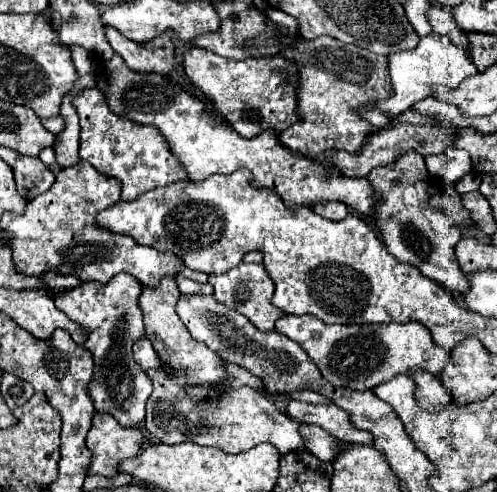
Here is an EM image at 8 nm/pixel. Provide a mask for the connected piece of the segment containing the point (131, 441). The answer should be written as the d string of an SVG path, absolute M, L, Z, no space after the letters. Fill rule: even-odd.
M97 413L93 427L87 435L87 449L93 453L89 475L117 475L117 463L125 457L135 457L143 445L143 433L139 429L121 429L107 413Z

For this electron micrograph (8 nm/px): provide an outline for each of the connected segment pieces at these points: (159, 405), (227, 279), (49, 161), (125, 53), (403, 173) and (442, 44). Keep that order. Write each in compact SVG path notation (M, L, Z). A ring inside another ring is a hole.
M163 277L157 287L143 287L139 297L147 339L153 343L153 349L163 363L161 367L145 371L153 381L153 393L147 399L147 433L153 433L165 445L193 441L199 445L217 447L225 453L241 453L263 441L277 447L281 457L305 449L301 425L289 415L281 413L265 393L247 385L233 389L227 383L229 373L225 371L225 361L217 351L211 351L205 343L195 341L175 313L179 297L181 293L175 277ZM187 387L219 387L221 395L217 399L193 401L187 395Z
M241 263L237 267L229 269L223 275L209 277L209 283L213 285L215 299L219 303L227 305L229 309L235 309L235 311L243 313L259 331L271 331L273 325L275 325L275 321L285 315L279 307L275 307L271 303L271 297L273 297L273 281L265 273L265 267L261 263L259 265L255 265L255 263Z
M43 149L41 151L41 161L51 169L53 175L57 175L61 171L61 165L55 161L55 151L53 149Z
M105 27L109 45L123 57L125 65L135 73L159 73L169 77L175 65L173 41L167 33L159 33L147 45L133 45L133 41L125 41L125 37L117 35L113 29Z
M413 149L405 151L403 155L399 155L395 159L395 163L389 163L385 167L377 167L367 175L367 181L373 185L373 195L375 195L375 207L373 207L373 219L383 235L383 243L387 247L387 251L391 255L395 255L399 261L409 263L413 267L417 267L425 277L443 283L449 291L457 291L463 293L467 289L467 281L463 271L457 265L455 259L455 245L461 239L461 229L457 229L455 223L449 221L449 217L445 217L443 211L427 205L429 203L429 171L425 169L425 161L419 153L415 153Z
M431 33L427 37L423 37L415 49L407 49L407 51L397 51L389 55L389 77L391 77L391 95L387 99L381 101L373 101L371 109L369 105L359 107L359 117L367 119L371 123L371 127L375 129L383 129L387 127L395 117L399 117L403 111L407 111L411 105L415 105L417 101L425 99L431 95L431 87L433 85L447 85L447 87L457 87L463 79L471 77L473 73L477 73L473 61L467 59L465 51L459 49L457 45L453 45L447 37Z

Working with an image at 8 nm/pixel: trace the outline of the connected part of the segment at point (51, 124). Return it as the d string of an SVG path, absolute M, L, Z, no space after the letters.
M55 115L55 117L49 117L49 119L41 119L41 123L51 131L51 133L61 133L65 129L65 119L61 115Z

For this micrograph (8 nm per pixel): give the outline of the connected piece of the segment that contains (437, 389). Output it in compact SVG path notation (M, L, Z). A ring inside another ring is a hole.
M417 369L417 373L411 375L413 381L417 383L417 401L427 407L427 409L441 409L445 407L451 397L449 391L441 385L439 377L433 377L431 373L421 373L421 369Z

